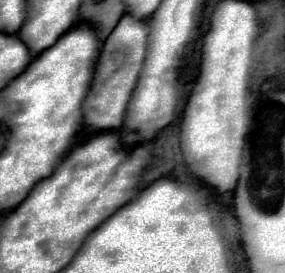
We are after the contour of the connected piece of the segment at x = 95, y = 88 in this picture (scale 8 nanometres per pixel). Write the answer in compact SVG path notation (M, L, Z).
M122 16L114 32L104 42L92 88L84 100L84 132L80 134L80 140L94 132L106 132L106 130L118 130L122 126L122 118L126 112L126 104L132 96L132 90L136 86L134 80L138 80L142 60L146 54L146 36L148 36L148 22L132 20L130 16Z

